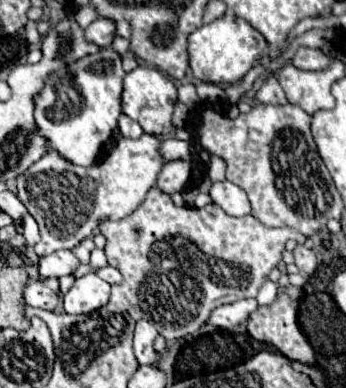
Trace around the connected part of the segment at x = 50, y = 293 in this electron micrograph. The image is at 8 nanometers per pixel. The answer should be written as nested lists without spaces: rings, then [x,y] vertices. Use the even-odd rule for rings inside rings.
[[[44,279],[44,281],[30,281],[24,289],[24,299],[28,305],[38,309],[54,311],[58,307],[58,279]]]

